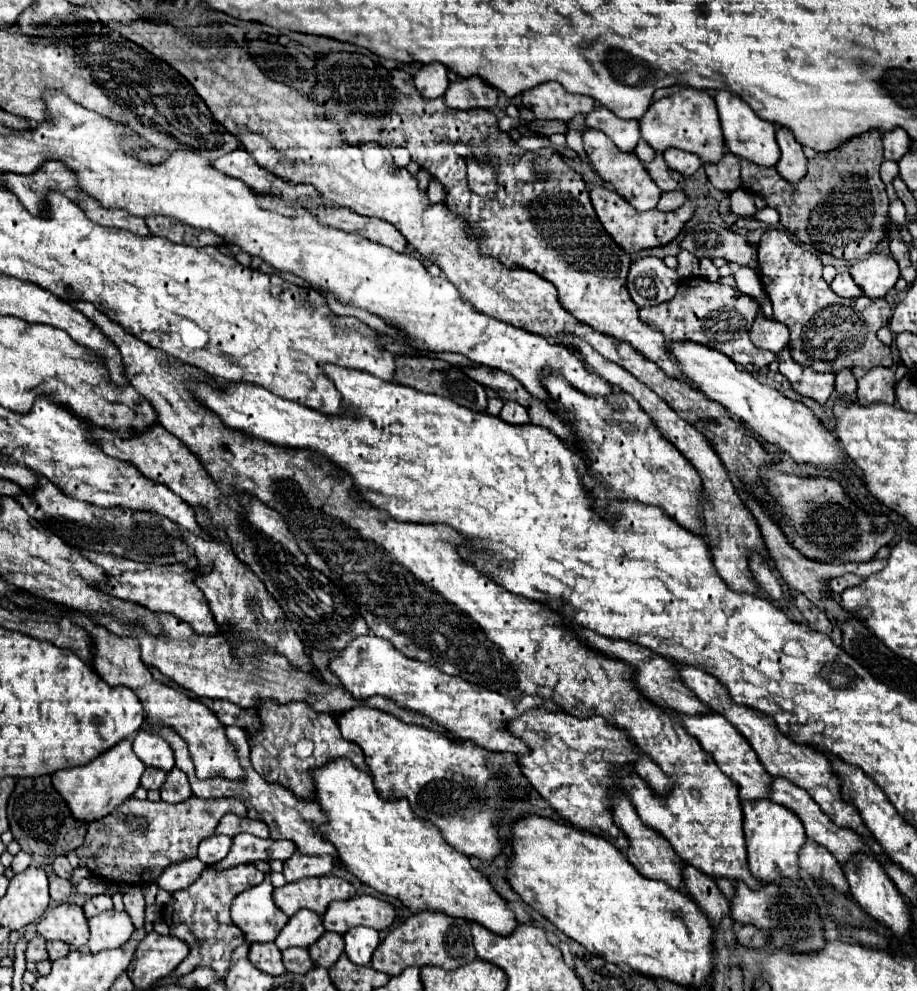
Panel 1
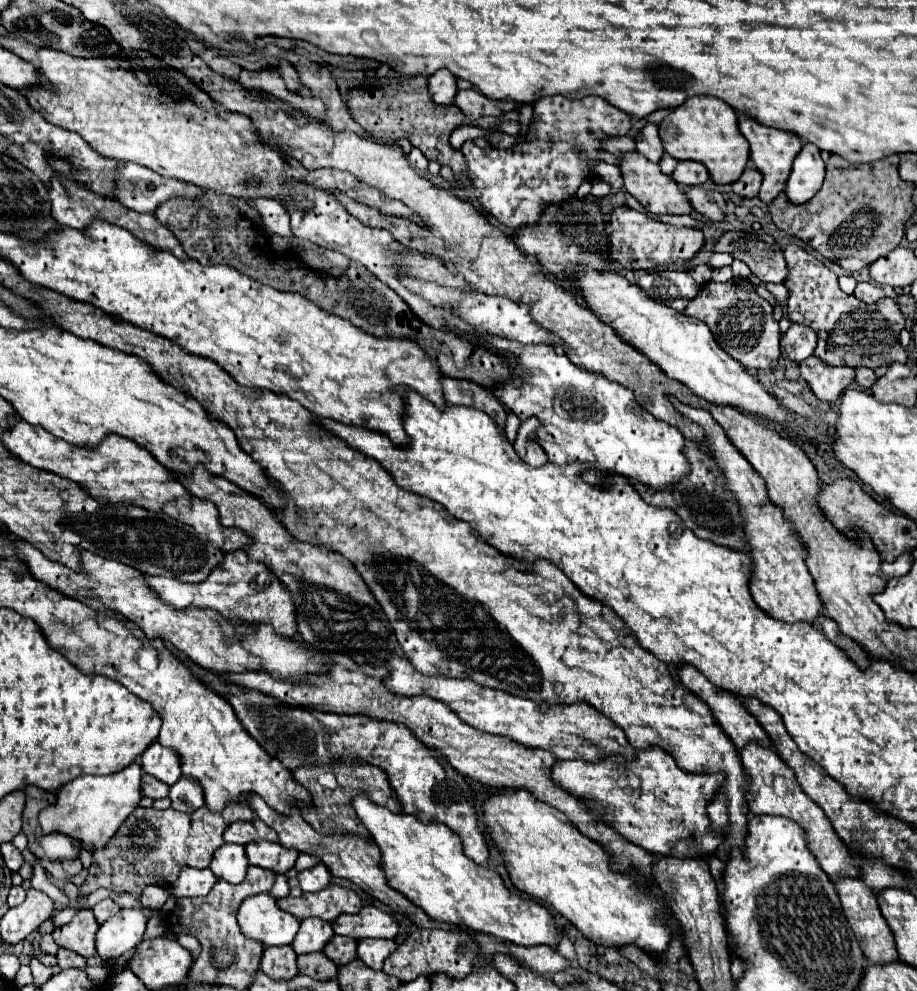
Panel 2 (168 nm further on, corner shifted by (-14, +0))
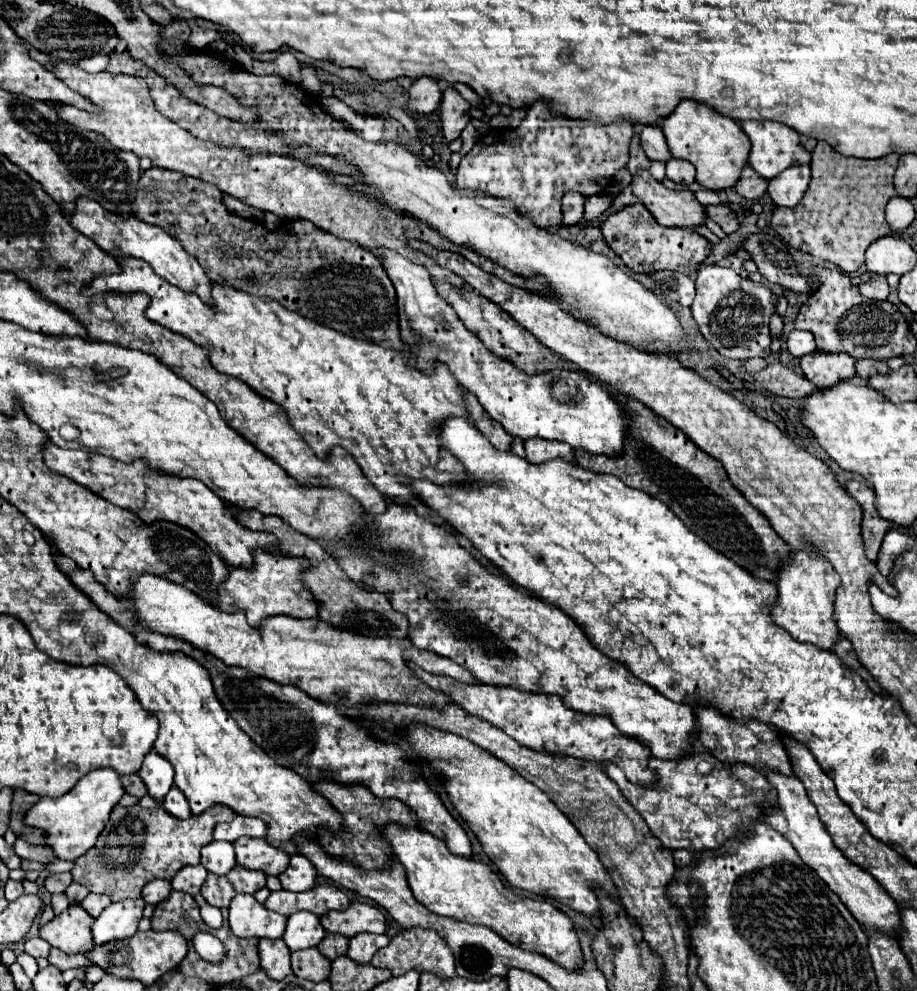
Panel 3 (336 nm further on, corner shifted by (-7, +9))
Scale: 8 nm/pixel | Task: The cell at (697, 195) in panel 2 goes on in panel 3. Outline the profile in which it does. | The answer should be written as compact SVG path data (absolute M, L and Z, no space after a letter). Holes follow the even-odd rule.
M706 205L706 215L710 219L714 219L724 233L732 233L738 229L738 219L736 213L728 207L728 205Z

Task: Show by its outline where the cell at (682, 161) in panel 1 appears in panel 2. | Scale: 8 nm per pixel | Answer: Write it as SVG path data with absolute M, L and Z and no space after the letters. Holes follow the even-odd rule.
M685 160L685 162L677 164L677 168L673 172L673 180L683 186L699 186L709 180L709 172L707 172L707 168L703 168L703 164Z

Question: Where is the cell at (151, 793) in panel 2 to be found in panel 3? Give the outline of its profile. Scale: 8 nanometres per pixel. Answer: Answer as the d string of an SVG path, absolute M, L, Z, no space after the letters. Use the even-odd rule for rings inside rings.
M138 773L122 775L122 785L124 785L126 793L130 793L130 795L134 795L134 797L144 797L144 795L148 795L148 789L144 787L144 781L138 777Z

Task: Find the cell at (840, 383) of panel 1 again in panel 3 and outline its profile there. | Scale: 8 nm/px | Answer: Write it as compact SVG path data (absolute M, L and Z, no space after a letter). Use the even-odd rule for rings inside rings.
M860 359L856 361L856 375L860 379L868 379L872 375L878 375L878 373L888 373L888 365L884 361L876 361L876 359Z

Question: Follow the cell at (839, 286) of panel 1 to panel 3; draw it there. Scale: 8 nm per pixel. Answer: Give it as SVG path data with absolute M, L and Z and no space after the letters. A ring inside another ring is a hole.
M874 277L868 283L860 283L858 285L860 295L864 295L866 299L874 299L874 301L884 301L888 297L888 283L884 277Z

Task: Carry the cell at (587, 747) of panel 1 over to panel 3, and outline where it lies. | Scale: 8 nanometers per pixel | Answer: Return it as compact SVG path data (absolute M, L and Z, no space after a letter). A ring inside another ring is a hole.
M702 753L686 755L682 763L652 757L648 767L658 779L654 785L646 787L628 781L624 771L614 763L602 763L602 769L618 785L628 803L636 807L636 811L648 823L652 835L656 835L664 847L670 851L686 849L700 853L704 849L720 847L726 839L736 835L736 827L740 823L748 825L754 819L760 819L760 807L776 803L776 791L752 765L720 763L714 759L714 771L710 775L698 775L696 763L700 759L704 759Z

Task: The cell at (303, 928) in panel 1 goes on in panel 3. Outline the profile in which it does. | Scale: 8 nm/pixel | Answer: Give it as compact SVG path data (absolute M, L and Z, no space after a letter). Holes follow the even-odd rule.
M300 911L300 913L294 913L288 917L286 933L282 939L286 941L290 951L300 951L300 949L316 947L324 935L326 935L326 931L324 931L318 915Z

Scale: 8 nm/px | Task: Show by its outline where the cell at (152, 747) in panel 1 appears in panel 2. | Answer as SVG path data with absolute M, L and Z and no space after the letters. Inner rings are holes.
M155 742L151 748L143 752L141 768L145 774L151 774L155 780L167 786L173 786L181 778L179 756L175 756L171 748L163 748L159 742Z

